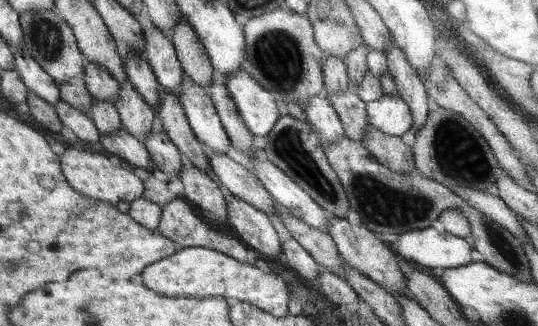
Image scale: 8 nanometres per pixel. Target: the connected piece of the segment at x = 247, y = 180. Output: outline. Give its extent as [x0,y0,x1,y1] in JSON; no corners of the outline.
[205,149,277,216]

